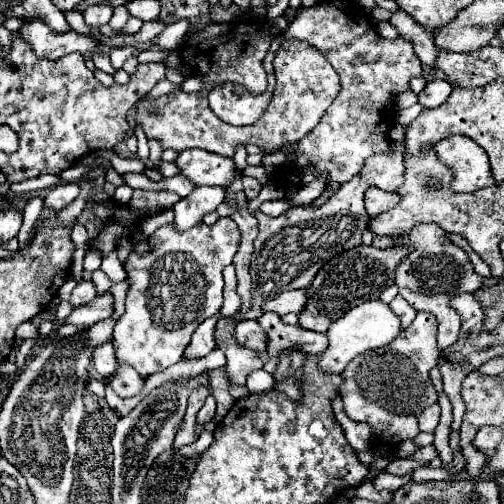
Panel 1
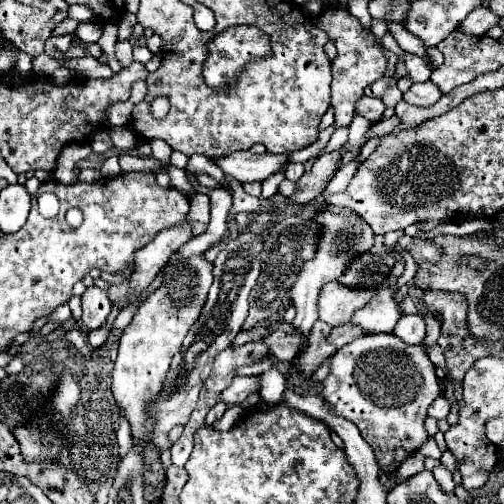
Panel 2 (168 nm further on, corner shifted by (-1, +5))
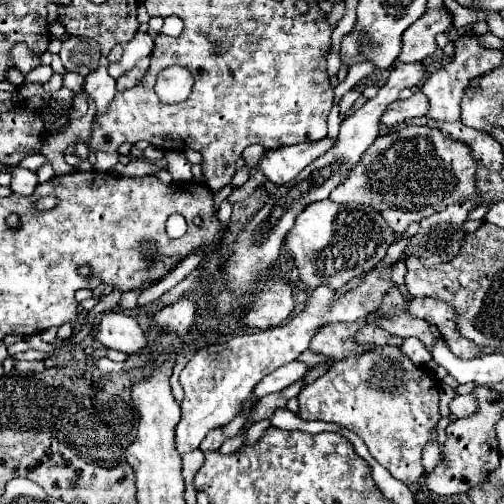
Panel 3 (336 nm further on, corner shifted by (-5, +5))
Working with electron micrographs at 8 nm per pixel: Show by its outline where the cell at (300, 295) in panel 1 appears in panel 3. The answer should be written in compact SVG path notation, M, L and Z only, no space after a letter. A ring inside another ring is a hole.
M392 285L382 307L378 309L380 313L384 313L382 319L376 319L374 325L384 327L386 331L390 331L392 335L398 337L416 337L420 339L428 351L432 351L432 345L442 339L442 333L434 327L428 325L422 319L412 319L406 307L406 297L400 293L398 285Z

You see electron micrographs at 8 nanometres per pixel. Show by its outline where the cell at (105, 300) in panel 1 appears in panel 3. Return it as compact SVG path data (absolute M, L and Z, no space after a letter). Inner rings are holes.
M132 159L128 165L116 163L112 171L122 177L144 177L144 175L154 175L158 171L158 167L144 161L144 159Z

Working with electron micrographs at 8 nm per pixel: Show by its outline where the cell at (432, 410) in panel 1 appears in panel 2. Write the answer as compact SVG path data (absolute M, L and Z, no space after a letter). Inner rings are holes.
M440 395L438 399L434 399L434 403L428 409L428 415L434 419L446 419L450 413L450 403Z

